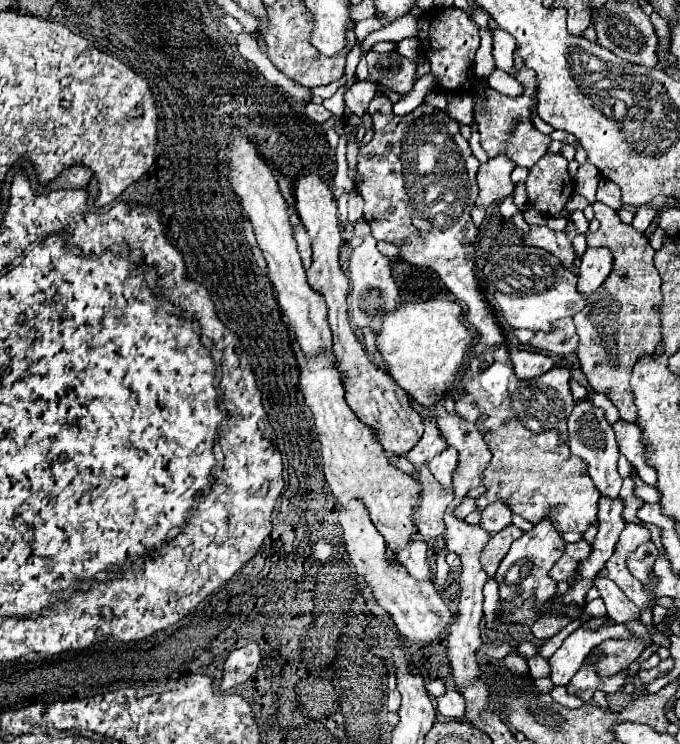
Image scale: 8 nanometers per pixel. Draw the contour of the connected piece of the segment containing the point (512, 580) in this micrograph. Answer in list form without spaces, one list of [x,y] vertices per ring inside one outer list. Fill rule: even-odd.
[[[549,518],[535,524],[531,532],[525,532],[519,540],[515,540],[493,576],[499,584],[499,602],[521,608],[521,604],[529,600],[529,596],[537,596],[537,604],[545,604],[545,600],[551,600],[557,594],[557,582],[551,580],[547,574],[563,554],[563,548],[565,542],[561,540],[561,534],[551,526]]]

